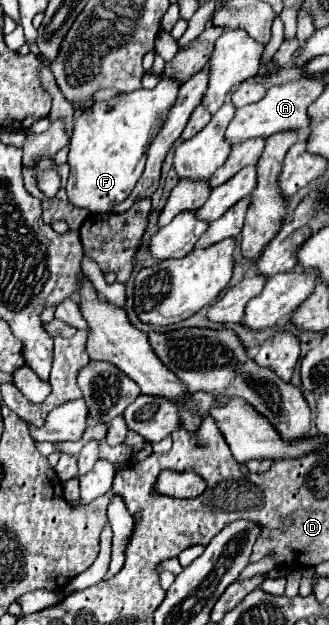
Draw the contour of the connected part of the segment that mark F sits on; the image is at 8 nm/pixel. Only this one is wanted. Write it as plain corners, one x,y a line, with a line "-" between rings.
160,79
152,91
138,89
94,103
74,121
68,153
70,179
66,185
70,203
92,213
108,213
116,203
122,203
132,193
140,173
144,171
146,149
152,137
160,131
168,109
174,105
178,87
180,85
168,79

